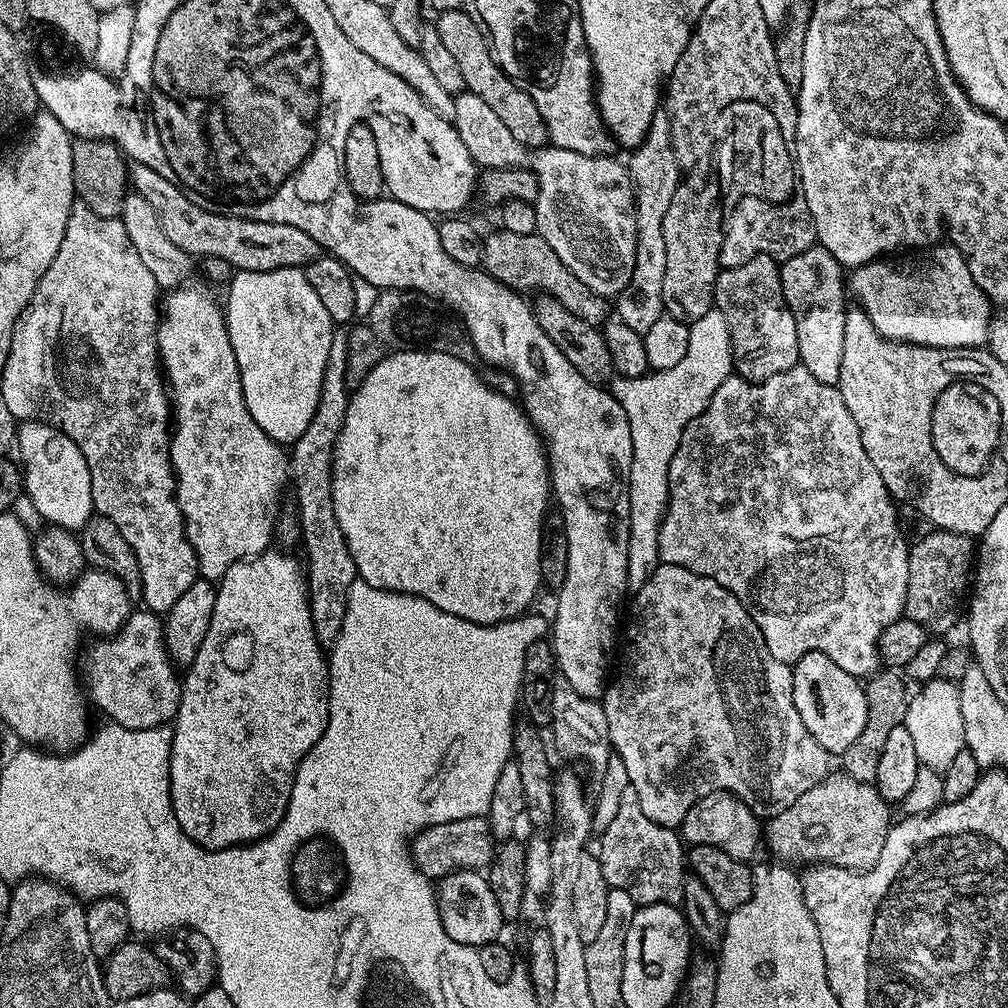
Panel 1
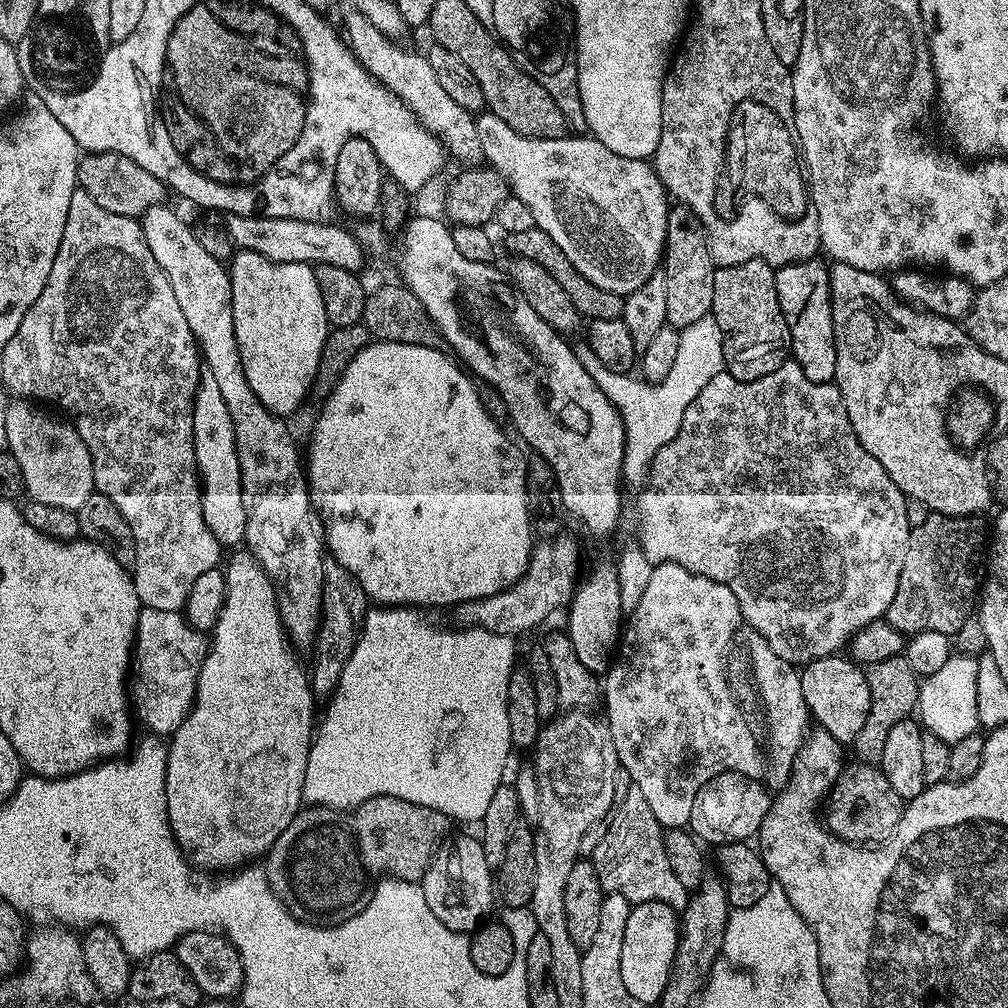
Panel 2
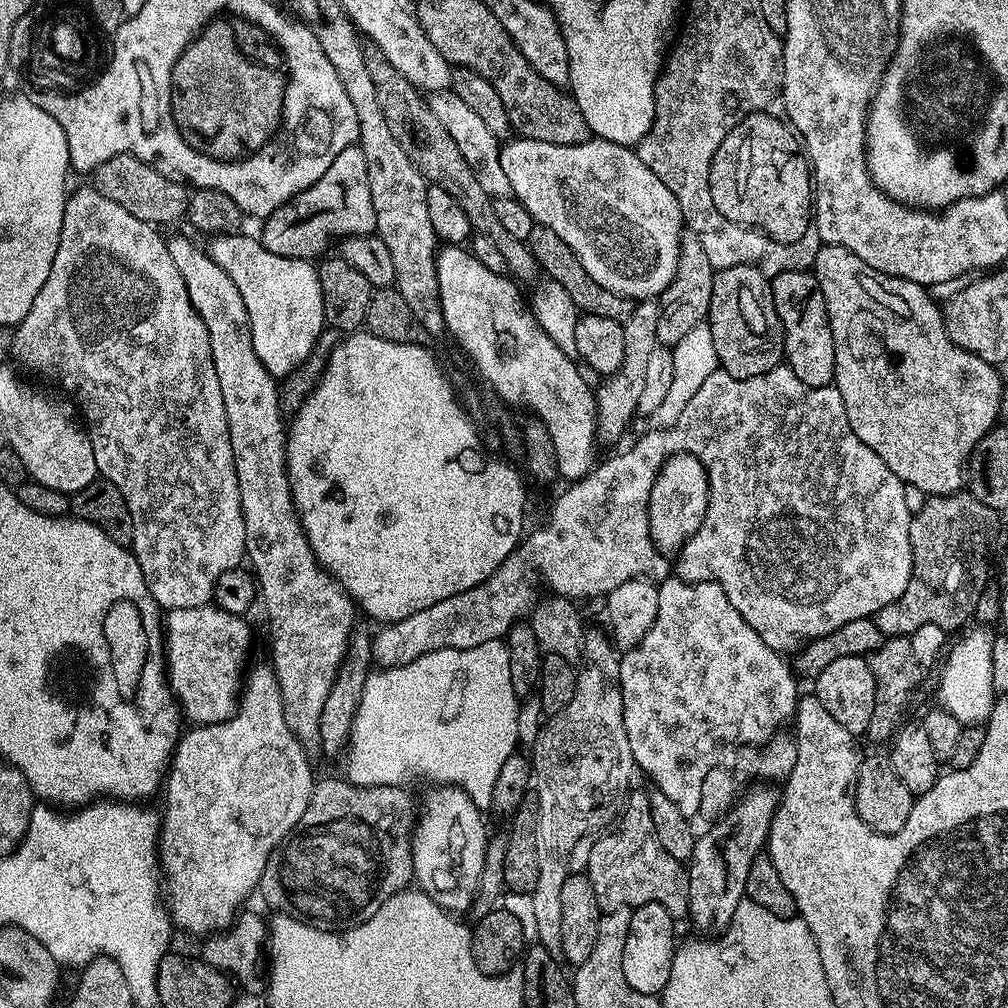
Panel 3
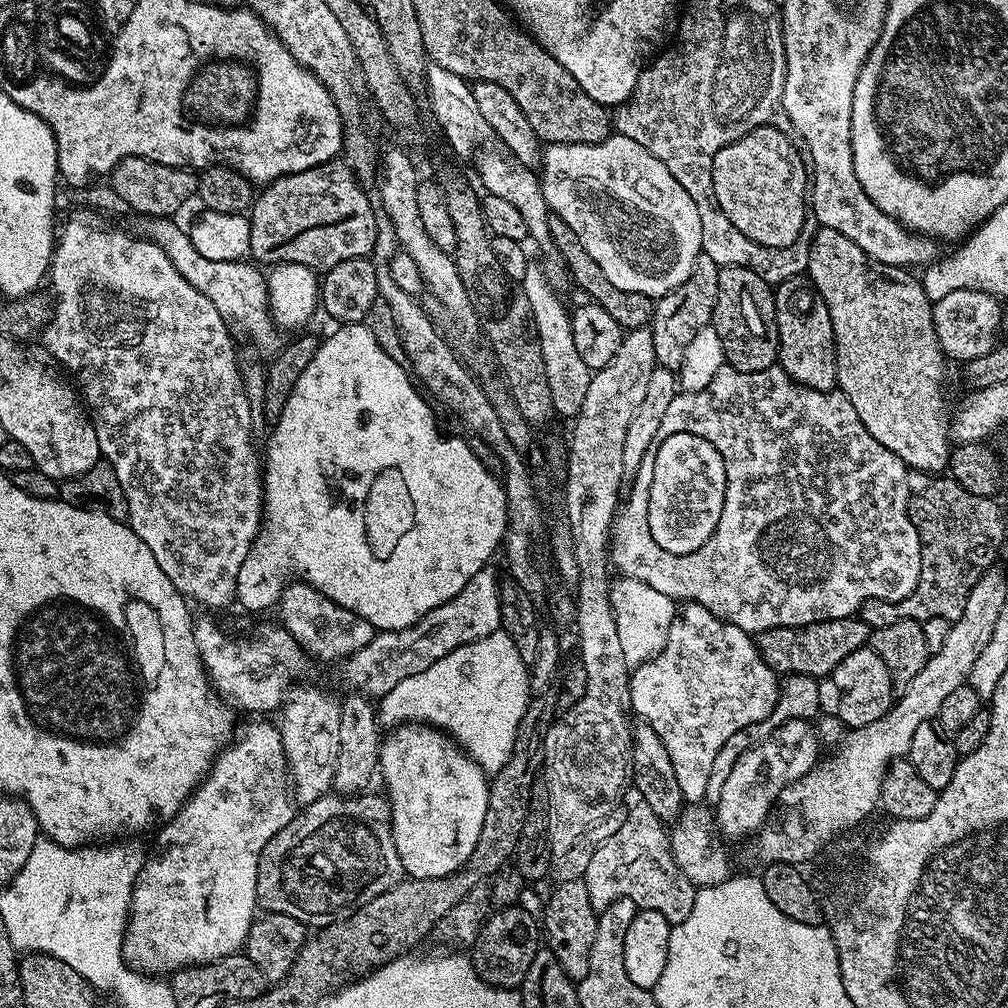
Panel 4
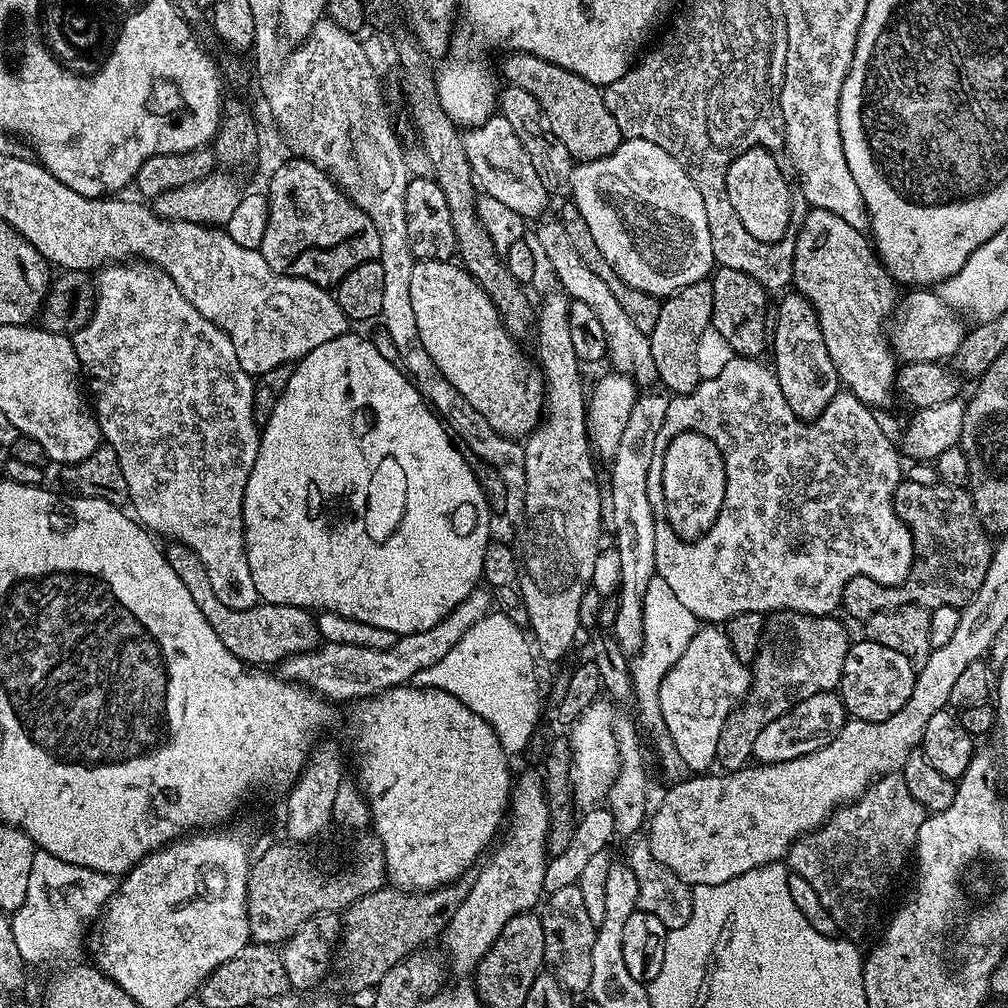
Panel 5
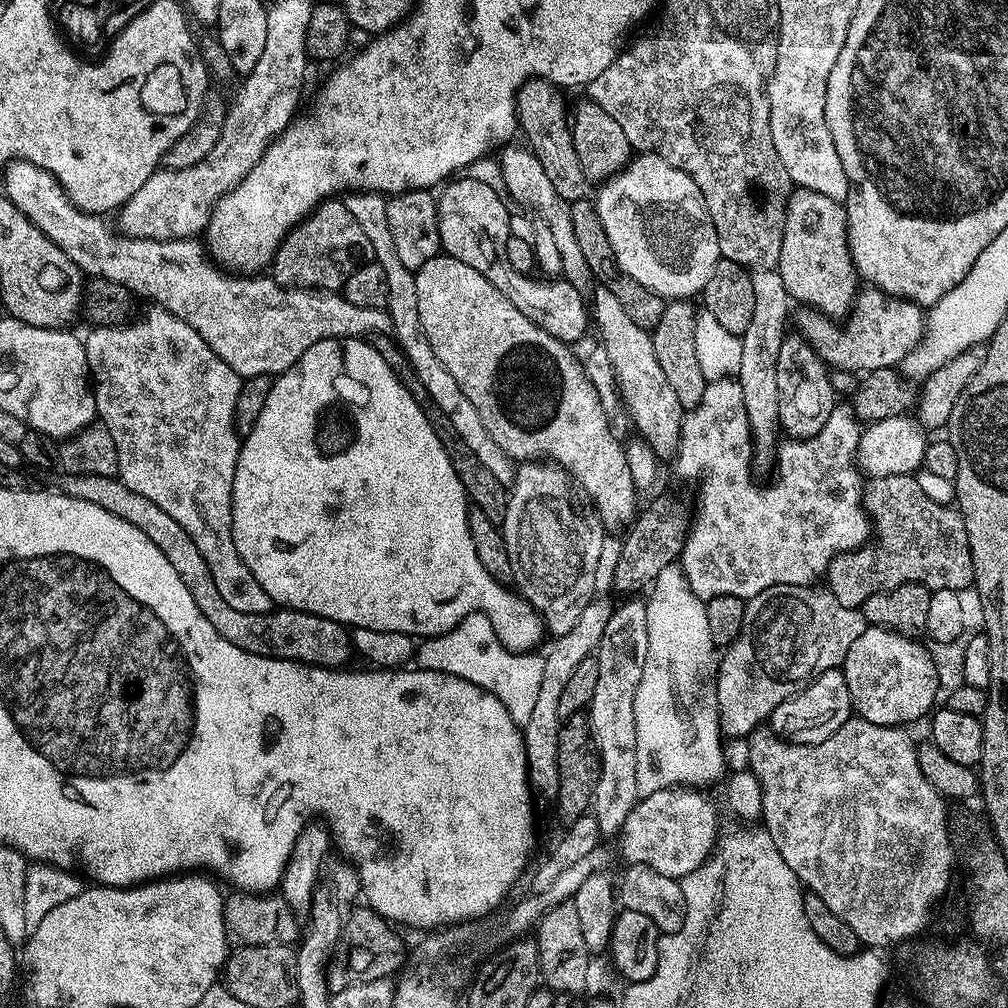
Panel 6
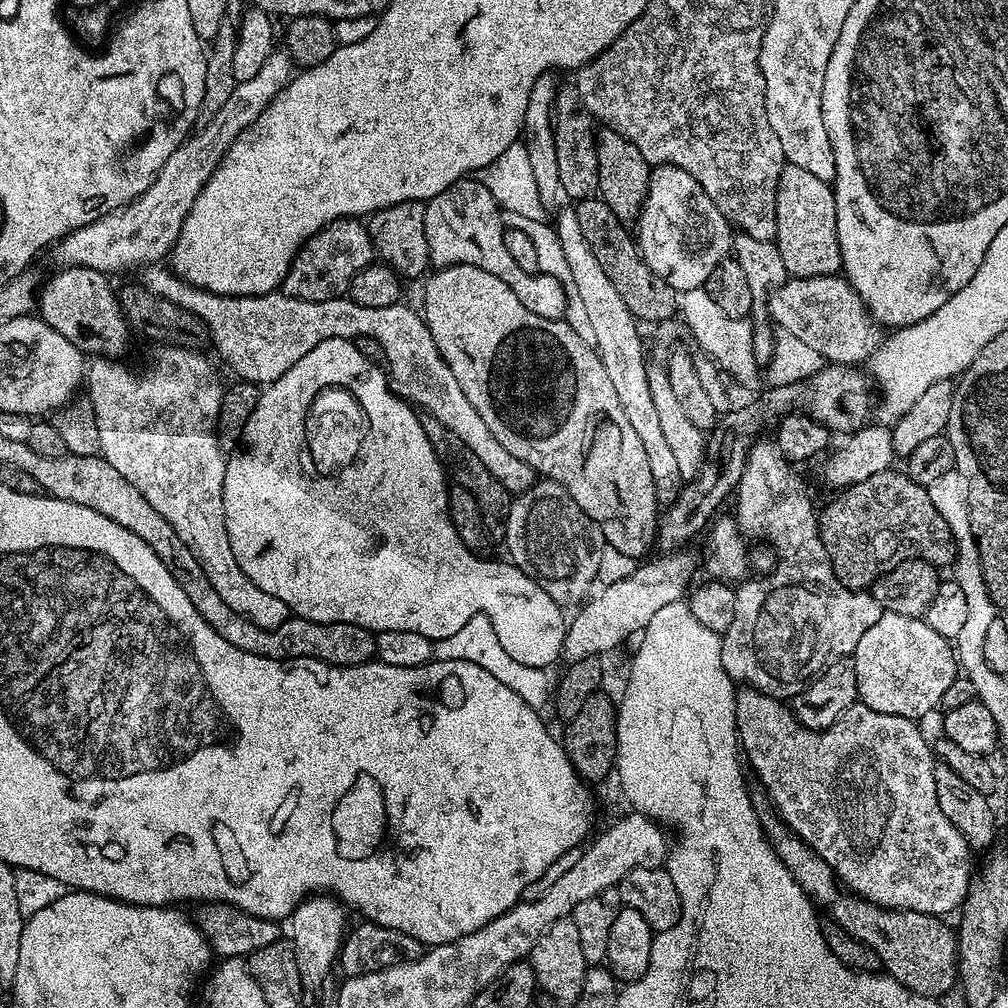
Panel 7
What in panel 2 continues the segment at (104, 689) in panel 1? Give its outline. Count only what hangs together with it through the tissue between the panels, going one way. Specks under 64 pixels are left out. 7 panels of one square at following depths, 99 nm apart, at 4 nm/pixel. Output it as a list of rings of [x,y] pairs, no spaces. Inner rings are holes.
[[[141,607],[136,627],[134,664],[135,667],[140,667],[140,712],[138,708],[138,716],[139,719],[140,716],[144,719],[149,733],[168,738],[178,730],[178,726],[182,726],[182,722],[188,716],[188,711],[196,701],[198,674],[204,660],[208,657],[209,647],[209,637],[201,629],[193,628],[180,612]]]

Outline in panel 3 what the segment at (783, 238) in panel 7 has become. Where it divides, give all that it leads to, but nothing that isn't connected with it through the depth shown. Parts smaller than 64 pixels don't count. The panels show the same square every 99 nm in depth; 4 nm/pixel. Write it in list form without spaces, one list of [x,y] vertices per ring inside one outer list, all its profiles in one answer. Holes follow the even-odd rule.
[[[825,244],[818,250],[818,258],[814,265],[814,275],[818,286],[822,290],[822,298],[826,298],[826,310],[830,318],[830,330],[834,334],[834,370],[836,378],[834,387],[842,394],[842,402],[846,406],[846,418],[850,418],[850,426],[890,470],[909,489],[917,488],[924,492],[925,497],[929,496],[950,496],[954,492],[961,491],[966,484],[966,469],[968,467],[968,456],[978,446],[978,442],[988,433],[991,428],[996,427],[1001,419],[1002,398],[1006,395],[1006,388],[1000,381],[997,365],[978,358],[978,354],[970,354],[962,350],[950,338],[950,334],[944,325],[944,313],[941,305],[934,299],[931,291],[925,285],[918,282],[910,282],[906,278],[898,278],[890,274],[882,274],[882,270],[874,270],[874,266],[866,266],[858,254],[846,250],[846,246],[834,246]]]

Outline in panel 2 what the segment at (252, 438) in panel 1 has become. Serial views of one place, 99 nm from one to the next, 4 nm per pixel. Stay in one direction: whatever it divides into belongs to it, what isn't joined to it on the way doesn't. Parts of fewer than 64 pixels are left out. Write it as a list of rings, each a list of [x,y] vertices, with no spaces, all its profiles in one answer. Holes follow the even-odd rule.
[[[207,374],[201,375],[200,386],[196,389],[192,402],[192,437],[208,528],[221,545],[243,545],[246,534],[246,506],[242,502],[242,474],[238,462],[234,422],[230,418],[230,410],[226,410],[226,401],[218,390],[218,382],[214,382],[214,378]]]

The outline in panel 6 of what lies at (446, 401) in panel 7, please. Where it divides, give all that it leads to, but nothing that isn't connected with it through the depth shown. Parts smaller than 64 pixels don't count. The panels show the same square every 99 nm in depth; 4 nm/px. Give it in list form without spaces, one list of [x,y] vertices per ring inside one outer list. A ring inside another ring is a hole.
[[[10,160],[3,165],[4,188],[3,195],[26,214],[26,218],[50,242],[54,242],[80,267],[85,277],[101,276],[110,282],[118,282],[126,286],[133,297],[151,302],[157,308],[164,308],[174,318],[182,318],[186,326],[194,326],[200,337],[234,370],[241,378],[253,376],[271,376],[273,378],[285,372],[314,342],[322,342],[331,336],[341,338],[351,337],[353,334],[371,334],[374,332],[388,332],[390,325],[387,311],[375,308],[366,310],[354,306],[354,302],[347,300],[343,294],[332,290],[309,290],[307,288],[283,288],[276,283],[271,275],[264,276],[231,276],[223,272],[216,264],[208,261],[204,253],[205,245],[199,244],[199,239],[187,238],[185,240],[151,240],[150,238],[134,238],[126,236],[123,232],[107,224],[103,215],[95,212],[83,212],[78,206],[72,204],[72,199],[64,193],[64,188],[46,170],[34,166],[25,160]]]

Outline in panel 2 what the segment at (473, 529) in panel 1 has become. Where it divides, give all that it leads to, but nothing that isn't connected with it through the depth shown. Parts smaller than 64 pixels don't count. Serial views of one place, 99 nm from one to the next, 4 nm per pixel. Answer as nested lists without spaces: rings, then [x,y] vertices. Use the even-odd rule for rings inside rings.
[[[376,340],[368,343],[350,362],[350,366],[346,366],[342,378],[332,387],[328,399],[323,401],[321,408],[324,409],[312,428],[308,452],[306,448],[308,491],[312,494],[313,506],[320,513],[323,537],[331,559],[337,560],[343,568],[350,570],[350,574],[354,574],[354,578],[358,578],[373,605],[411,606],[421,610],[451,609],[478,598],[490,598],[514,586],[514,582],[518,582],[528,569],[534,547],[534,529],[526,494],[528,460],[520,453],[521,445],[512,444],[513,437],[508,437],[496,425],[495,418],[484,409],[475,386],[473,377],[447,351],[427,348],[415,342],[399,344]]]

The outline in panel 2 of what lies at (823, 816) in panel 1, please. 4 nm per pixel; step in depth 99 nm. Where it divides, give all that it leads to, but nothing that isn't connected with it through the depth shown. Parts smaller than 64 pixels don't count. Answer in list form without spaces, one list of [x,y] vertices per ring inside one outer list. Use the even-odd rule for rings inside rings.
[[[852,762],[852,765],[845,772],[843,769],[837,775],[827,804],[828,820],[826,816],[826,827],[828,831],[834,833],[835,836],[839,836],[842,840],[847,840],[849,844],[861,846],[872,846],[877,842],[883,842],[891,838],[906,807],[905,801],[901,800],[899,794],[894,791],[894,786],[890,786],[884,771],[875,764],[859,762]]]

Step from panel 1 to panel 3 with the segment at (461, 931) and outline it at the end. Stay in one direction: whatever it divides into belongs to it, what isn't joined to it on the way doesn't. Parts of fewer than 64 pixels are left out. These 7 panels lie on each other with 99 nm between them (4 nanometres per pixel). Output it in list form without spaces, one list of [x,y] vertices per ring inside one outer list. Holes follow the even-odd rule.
[[[436,786],[431,789],[433,792],[425,798],[424,804],[422,800],[422,807],[418,812],[418,819],[414,825],[414,835],[412,837],[412,875],[415,883],[419,885],[423,891],[431,895],[432,901],[438,907],[443,908],[453,914],[467,913],[472,904],[472,898],[476,893],[476,888],[479,885],[479,876],[482,874],[484,852],[487,850],[487,844],[490,837],[489,830],[484,829],[484,820],[481,809],[474,806],[474,802],[461,788],[453,788],[451,786]]]

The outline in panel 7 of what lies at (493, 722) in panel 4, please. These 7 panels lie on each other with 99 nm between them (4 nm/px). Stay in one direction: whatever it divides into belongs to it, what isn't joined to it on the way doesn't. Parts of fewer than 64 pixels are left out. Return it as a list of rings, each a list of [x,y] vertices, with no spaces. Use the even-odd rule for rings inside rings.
[[[481,614],[470,618],[470,622],[466,622],[466,626],[461,626],[455,634],[450,634],[450,638],[435,641],[432,645],[432,655],[437,660],[474,662],[474,666],[482,666],[482,670],[494,674],[498,682],[510,686],[510,690],[514,690],[514,694],[518,694],[518,698],[522,698],[524,704],[529,704],[537,710],[543,709],[543,704],[547,700],[549,703],[550,700],[550,680],[548,684],[547,676],[549,673],[543,668],[522,666],[522,662],[518,662],[509,649],[508,652],[504,649],[503,643],[505,644],[505,641],[501,633],[497,632],[490,618]]]

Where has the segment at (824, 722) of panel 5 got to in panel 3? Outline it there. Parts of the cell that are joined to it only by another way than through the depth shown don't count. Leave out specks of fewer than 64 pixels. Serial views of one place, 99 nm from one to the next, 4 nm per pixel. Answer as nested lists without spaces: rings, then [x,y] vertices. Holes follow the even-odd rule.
[[[749,787],[737,799],[736,803],[711,825],[712,828],[703,837],[697,839],[691,859],[687,861],[688,870],[688,915],[687,919],[697,928],[697,933],[712,938],[723,934],[729,922],[734,918],[734,910],[738,910],[740,901],[745,899],[744,891],[750,874],[750,866],[754,858],[767,845],[770,834],[770,822],[774,818],[776,808],[780,805],[779,795],[768,788]]]

